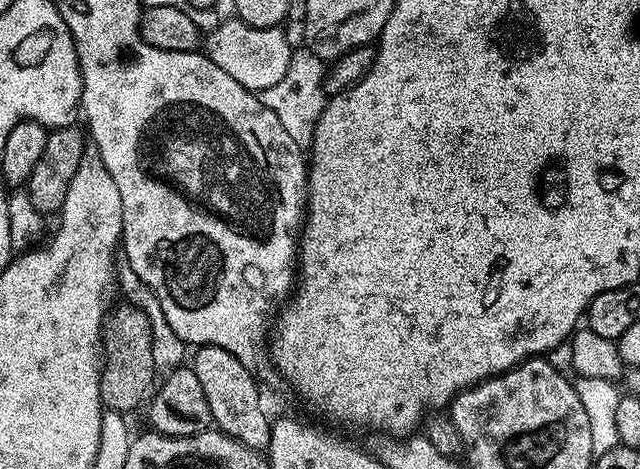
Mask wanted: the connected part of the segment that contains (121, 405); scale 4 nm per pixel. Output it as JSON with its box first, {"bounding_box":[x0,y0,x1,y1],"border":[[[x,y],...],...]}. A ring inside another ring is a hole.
{"bounding_box":[100,305,155,413],"border":[[[129,305],[117,307],[109,312],[104,324],[104,354],[100,359],[102,364],[100,397],[105,410],[131,413],[130,411],[136,410],[142,402],[142,406],[147,402],[155,386],[152,329],[148,325],[148,317],[140,309]]]}

